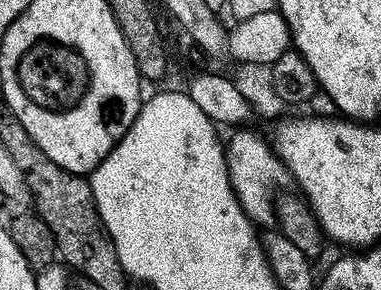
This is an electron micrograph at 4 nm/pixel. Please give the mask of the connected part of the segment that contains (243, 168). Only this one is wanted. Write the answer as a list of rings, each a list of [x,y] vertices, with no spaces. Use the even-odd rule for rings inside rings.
[[[240,127],[226,137],[224,145],[224,158],[228,168],[228,178],[232,184],[232,190],[236,192],[240,206],[244,208],[244,213],[257,226],[272,227],[276,225],[276,207],[274,204],[274,194],[281,187],[289,184],[290,174],[286,166],[282,164],[276,156],[273,146],[268,145],[249,127]]]

